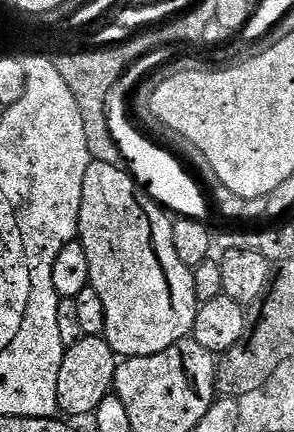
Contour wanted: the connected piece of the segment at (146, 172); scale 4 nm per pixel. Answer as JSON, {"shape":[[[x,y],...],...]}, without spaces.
{"shape":[[[110,92],[106,97],[108,115],[106,128],[109,129],[111,137],[116,141],[117,147],[126,161],[124,163],[137,184],[165,210],[177,216],[205,220],[208,211],[210,213],[210,205],[201,184],[190,171],[189,174],[182,167],[183,162],[180,159],[179,162],[170,152],[156,145],[158,143],[144,134],[132,121],[132,124],[130,123],[123,103],[116,96],[115,92]]]}

